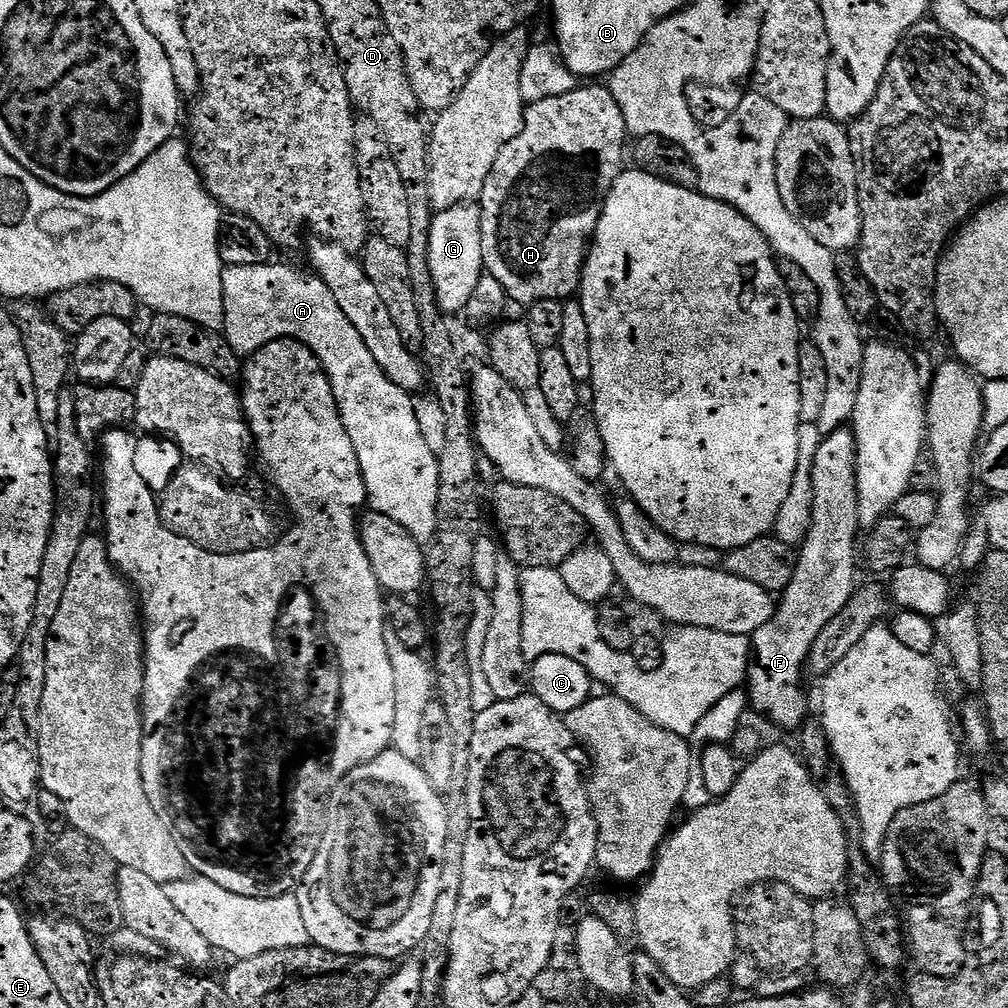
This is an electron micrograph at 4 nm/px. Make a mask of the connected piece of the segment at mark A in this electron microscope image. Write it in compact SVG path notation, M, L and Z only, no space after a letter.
M269 262L258 266L234 266L233 268L225 267L224 277L222 278L222 290L224 291L224 327L222 331L224 336L230 342L230 346L234 346L234 350L242 358L251 357L253 352L257 352L258 349L266 347L267 344L275 340L301 340L320 359L320 365L323 366L324 373L328 376L330 386L334 390L334 398L336 399L342 422L346 426L346 434L350 434L350 442L354 442L354 454L358 454L358 466L362 466L362 478L366 482L366 490L368 491L367 507L378 514L386 514L386 518L398 522L398 526L406 526L406 530L410 530L410 534L420 545L431 545L432 541L436 539L438 466L440 462L433 445L431 448L428 445L427 438L424 437L424 428L420 425L419 418L416 417L415 406L412 405L413 397L396 386L386 376L382 366L378 366L378 362L374 360L374 354L370 354L370 349L366 346L366 342L362 342L362 334L358 334L358 330L354 330L354 326L350 326L350 318L346 318L346 314L342 314L342 306L338 306L338 302L334 302L334 294L330 294L330 290L324 285L319 276L315 274L307 276L306 273L299 272L298 269L291 268L288 264L276 263Z

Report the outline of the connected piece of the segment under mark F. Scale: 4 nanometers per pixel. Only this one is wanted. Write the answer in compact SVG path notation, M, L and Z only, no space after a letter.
M845 426L827 433L814 454L814 518L808 531L808 537L799 545L794 578L786 586L776 605L774 618L762 626L750 637L752 642L752 663L748 666L746 691L751 711L765 716L772 724L780 728L799 729L809 719L808 696L804 693L806 665L808 655L814 646L814 638L822 634L823 628L831 620L838 618L850 602L853 592L858 587L856 581L856 556L858 560L858 540L856 535L862 532L858 518L858 470L856 469L856 436L851 427Z

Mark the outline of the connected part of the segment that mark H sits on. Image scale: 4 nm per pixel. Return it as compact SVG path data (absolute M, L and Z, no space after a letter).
M577 86L570 94L562 94L558 98L546 98L546 102L534 102L527 105L524 110L524 125L510 143L498 154L498 162L494 162L494 170L486 178L486 186L478 197L480 205L480 217L482 218L482 258L487 275L498 278L506 290L509 301L516 300L521 306L527 306L543 300L567 301L575 297L580 291L580 276L584 273L584 261L588 255L588 249L592 243L592 237L596 234L596 227L600 221L600 215L604 209L606 198L612 189L612 183L625 171L624 156L626 160L626 148L624 143L630 140L630 133L626 126L626 118L622 118L622 110L618 110L618 102L614 102L614 94L607 86L600 88L584 88Z

